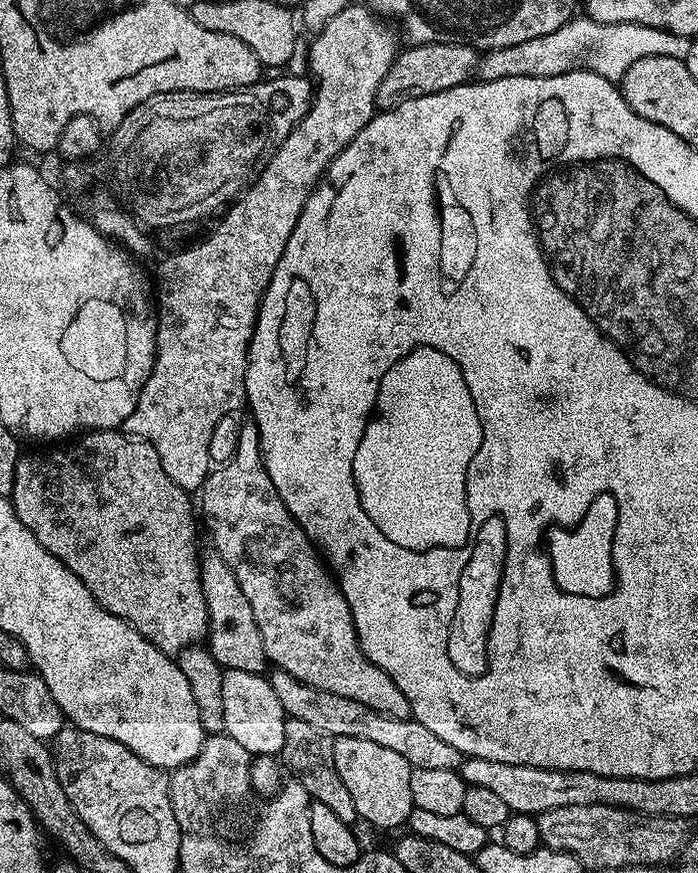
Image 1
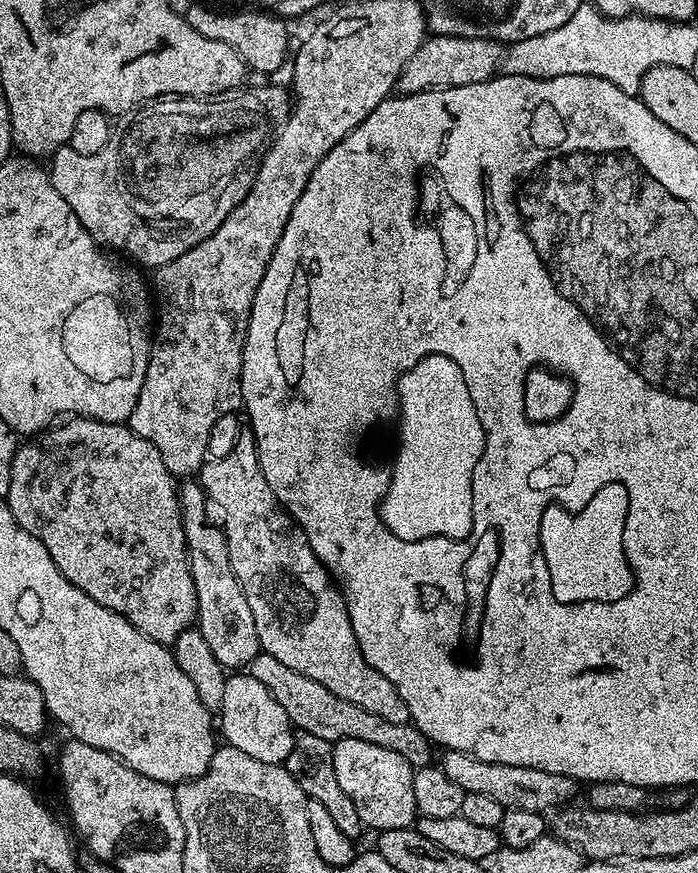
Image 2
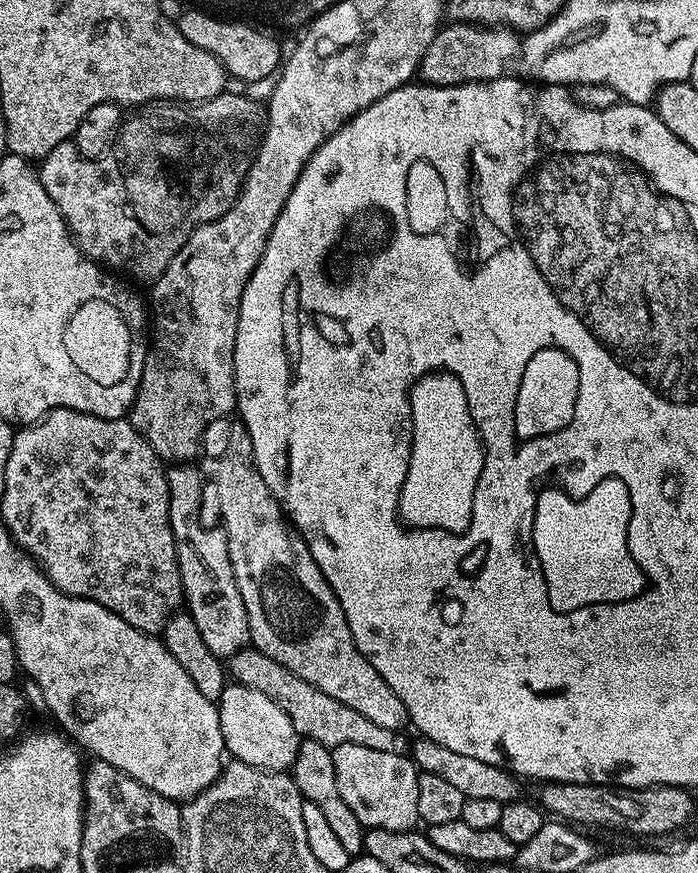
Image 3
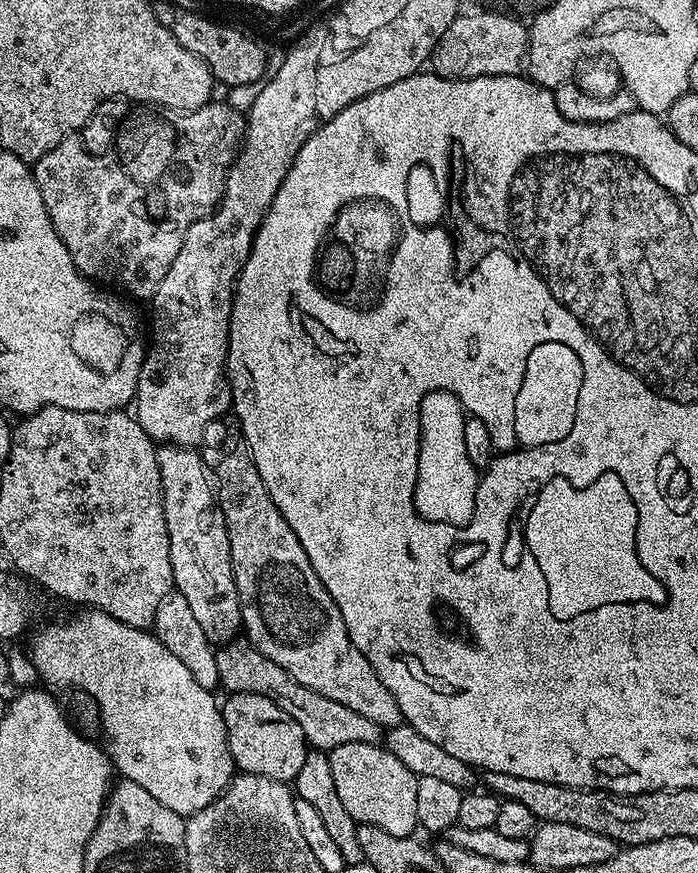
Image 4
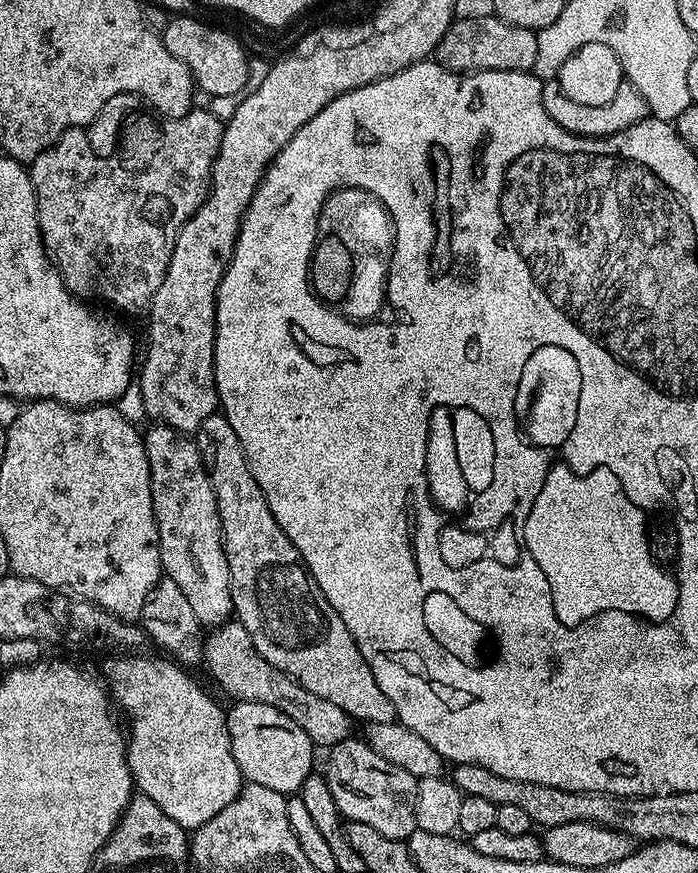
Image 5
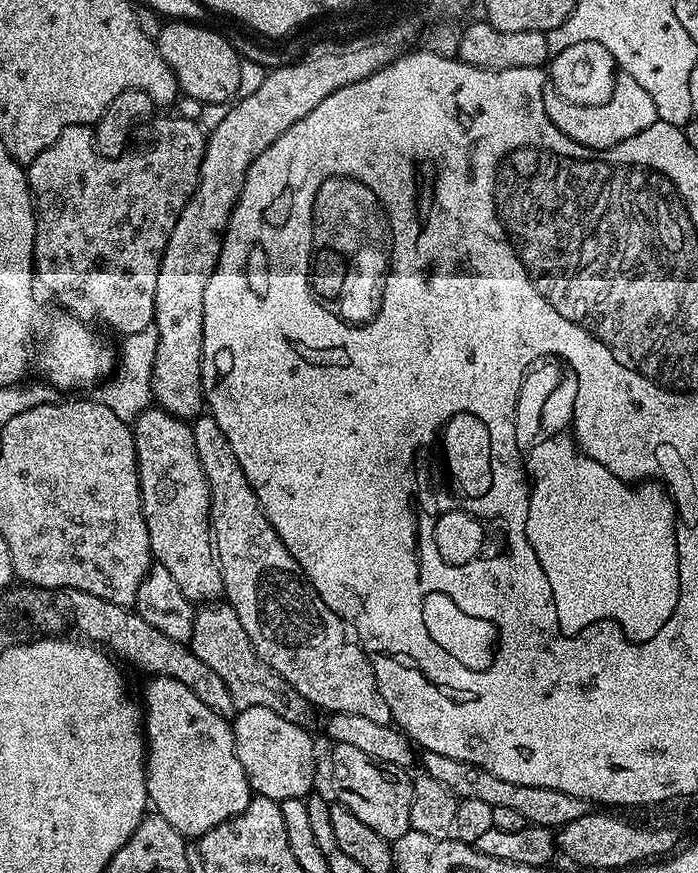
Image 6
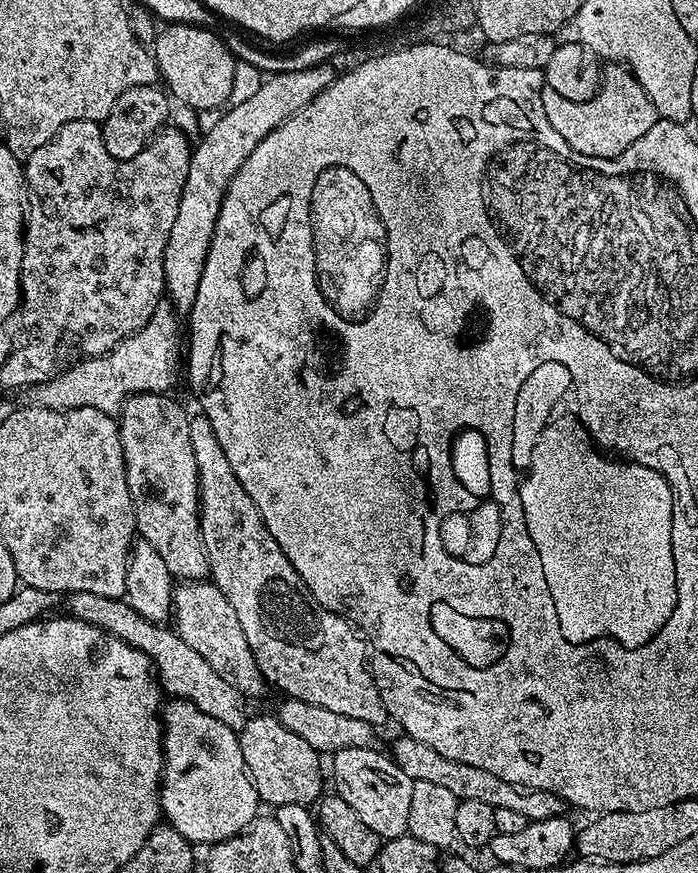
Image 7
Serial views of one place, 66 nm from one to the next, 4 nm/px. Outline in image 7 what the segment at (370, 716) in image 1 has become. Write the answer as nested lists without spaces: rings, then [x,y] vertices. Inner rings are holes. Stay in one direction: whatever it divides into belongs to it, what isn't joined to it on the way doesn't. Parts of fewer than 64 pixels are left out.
[[[208,580],[177,583],[172,593],[172,607],[176,633],[195,652],[202,654],[206,663],[223,680],[230,682],[230,686],[234,686],[234,690],[241,692],[245,698],[263,694],[266,681],[250,650],[250,642],[246,642],[246,634],[242,634],[242,626],[238,622],[238,614],[234,614],[234,606],[226,602],[226,594],[222,594],[216,584]]]

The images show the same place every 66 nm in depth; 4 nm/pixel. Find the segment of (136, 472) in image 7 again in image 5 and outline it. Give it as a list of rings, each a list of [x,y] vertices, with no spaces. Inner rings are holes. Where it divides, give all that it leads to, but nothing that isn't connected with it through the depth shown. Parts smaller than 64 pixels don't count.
[[[153,423],[149,432],[143,433],[146,446],[146,458],[150,462],[150,490],[154,518],[158,522],[158,542],[160,543],[160,561],[164,567],[163,575],[182,586],[182,594],[194,610],[194,618],[204,625],[205,629],[215,630],[228,623],[233,615],[232,583],[230,566],[224,553],[224,539],[220,529],[220,515],[216,501],[216,487],[212,484],[206,460],[200,457],[200,448],[191,435],[174,430],[165,424]]]

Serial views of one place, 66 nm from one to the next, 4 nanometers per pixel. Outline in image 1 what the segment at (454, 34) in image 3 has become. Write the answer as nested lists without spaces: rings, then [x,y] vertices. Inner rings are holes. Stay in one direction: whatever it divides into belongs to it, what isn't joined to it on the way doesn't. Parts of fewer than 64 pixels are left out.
[[[430,43],[411,45],[397,55],[395,62],[382,80],[376,95],[376,105],[381,110],[392,109],[411,99],[441,93],[467,83],[475,73],[480,58],[477,49],[467,44]]]

